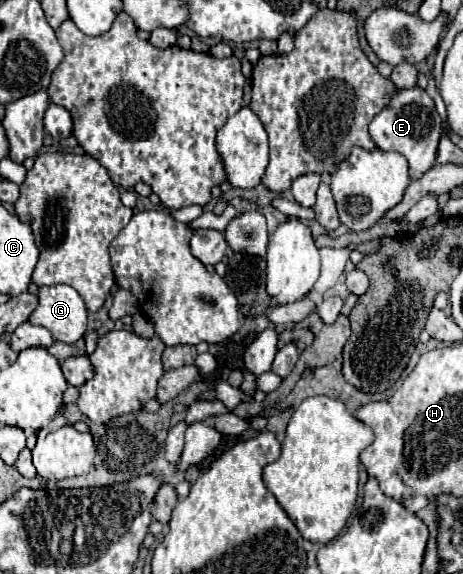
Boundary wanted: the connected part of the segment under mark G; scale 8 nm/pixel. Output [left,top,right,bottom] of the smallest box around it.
[28,286,88,344]

